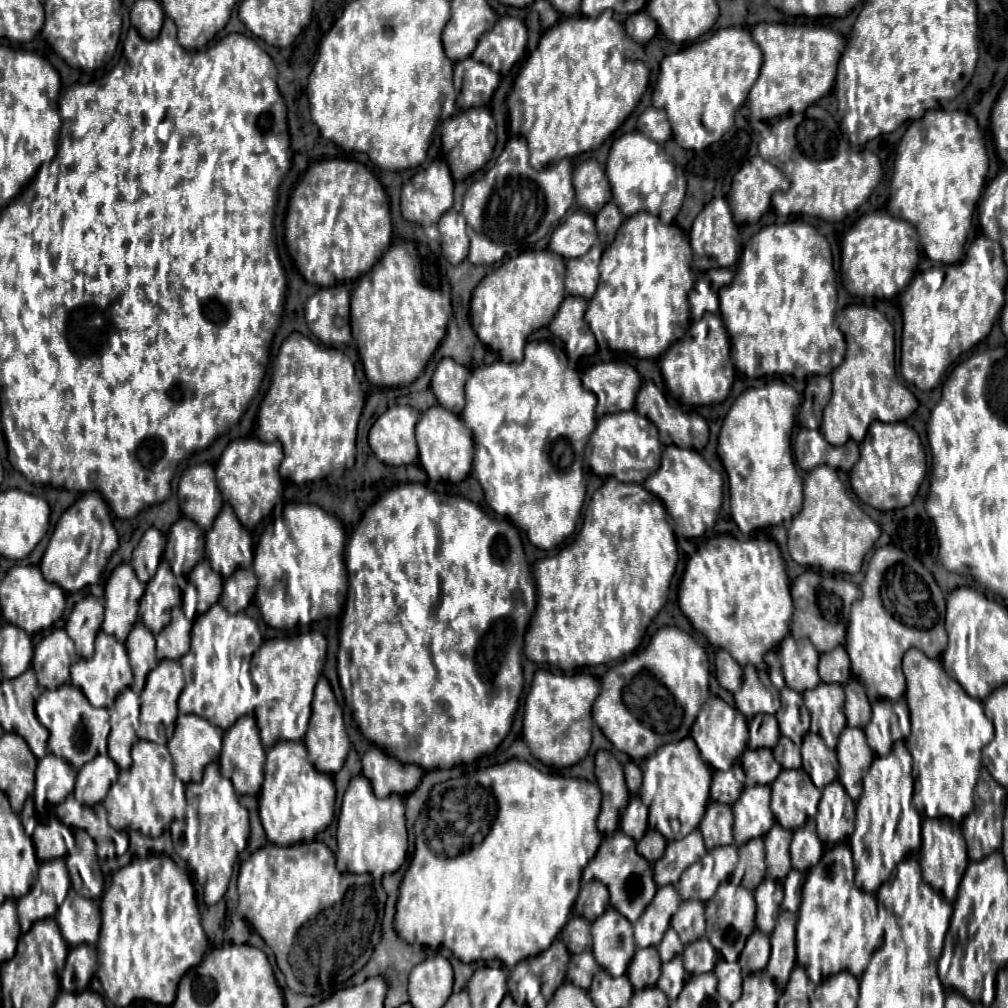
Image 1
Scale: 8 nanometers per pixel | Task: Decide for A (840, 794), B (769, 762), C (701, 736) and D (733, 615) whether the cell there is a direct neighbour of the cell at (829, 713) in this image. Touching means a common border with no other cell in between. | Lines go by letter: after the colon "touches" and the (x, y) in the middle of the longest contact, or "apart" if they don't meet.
A: apart
B: apart
C: apart
D: apart

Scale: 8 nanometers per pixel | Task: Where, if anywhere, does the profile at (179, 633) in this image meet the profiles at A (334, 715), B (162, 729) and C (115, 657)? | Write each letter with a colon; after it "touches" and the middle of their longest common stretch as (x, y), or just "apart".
A: apart
B: touches (169, 659)
C: apart

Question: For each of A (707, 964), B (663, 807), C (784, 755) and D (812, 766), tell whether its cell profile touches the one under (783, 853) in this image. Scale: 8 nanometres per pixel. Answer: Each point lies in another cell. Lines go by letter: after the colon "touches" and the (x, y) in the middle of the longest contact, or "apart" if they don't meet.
A: apart
B: apart
C: apart
D: apart

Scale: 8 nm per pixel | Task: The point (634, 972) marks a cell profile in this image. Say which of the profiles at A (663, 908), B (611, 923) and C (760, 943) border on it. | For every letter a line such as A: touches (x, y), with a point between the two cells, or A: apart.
A: touches (646, 946)
B: touches (630, 960)
C: apart

